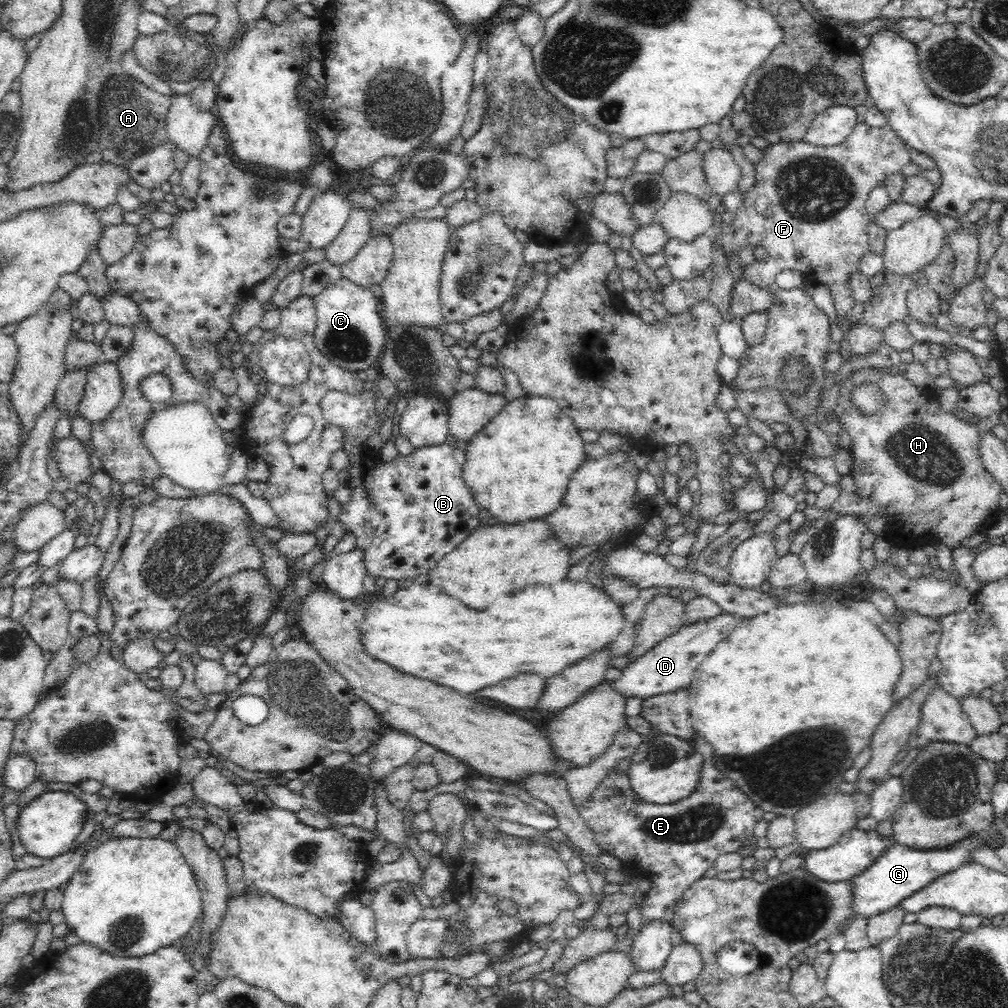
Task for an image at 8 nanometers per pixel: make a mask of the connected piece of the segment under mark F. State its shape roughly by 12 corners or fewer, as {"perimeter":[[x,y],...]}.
{"perimeter":[[887,124],[831,147],[768,145],[712,238],[800,271],[836,314],[871,250],[870,192],[912,159]]}

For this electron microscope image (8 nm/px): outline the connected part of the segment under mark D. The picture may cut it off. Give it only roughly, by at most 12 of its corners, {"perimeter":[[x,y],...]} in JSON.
{"perimeter":[[738,616],[684,624],[608,682],[626,699],[689,688]]}

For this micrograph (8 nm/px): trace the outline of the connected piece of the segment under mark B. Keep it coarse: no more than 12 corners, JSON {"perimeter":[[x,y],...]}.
{"perimeter":[[328,390],[367,574],[430,570],[480,526],[451,441],[381,462],[375,390]]}

